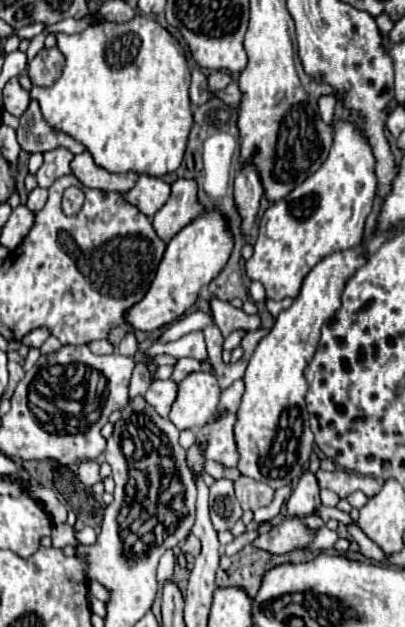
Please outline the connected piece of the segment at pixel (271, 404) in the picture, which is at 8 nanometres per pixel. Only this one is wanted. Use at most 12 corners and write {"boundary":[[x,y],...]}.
{"boundary":[[365,248],[307,274],[257,344],[237,470],[277,490],[307,468],[307,380]]}

